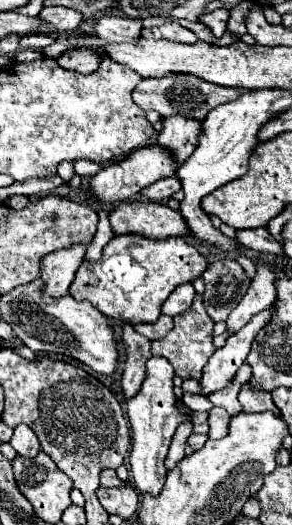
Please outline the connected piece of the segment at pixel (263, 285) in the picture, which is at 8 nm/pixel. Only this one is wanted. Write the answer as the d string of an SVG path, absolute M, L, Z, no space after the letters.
M261 263L257 265L257 275L251 281L245 297L227 317L227 333L229 335L237 333L241 327L245 327L251 321L253 315L269 309L273 301L275 301L275 273L269 269L269 265Z

